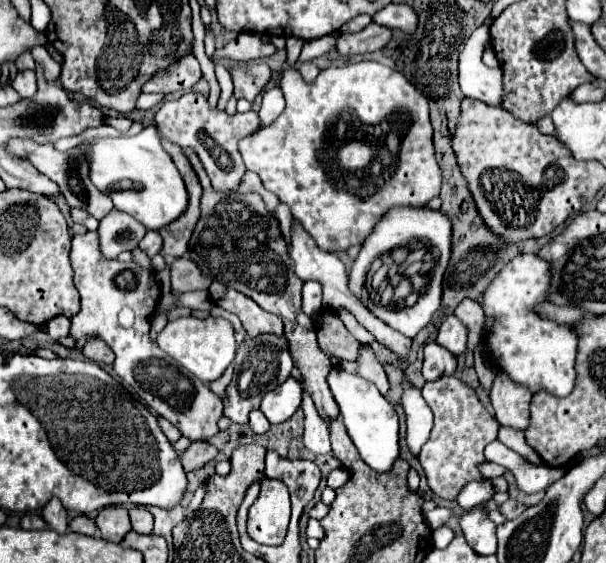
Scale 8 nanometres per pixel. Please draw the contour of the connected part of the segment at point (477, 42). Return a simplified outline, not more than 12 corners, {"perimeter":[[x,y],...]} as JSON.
{"perimeter":[[490,27],[460,53],[458,83],[466,97],[502,107],[502,69],[482,63]]}

